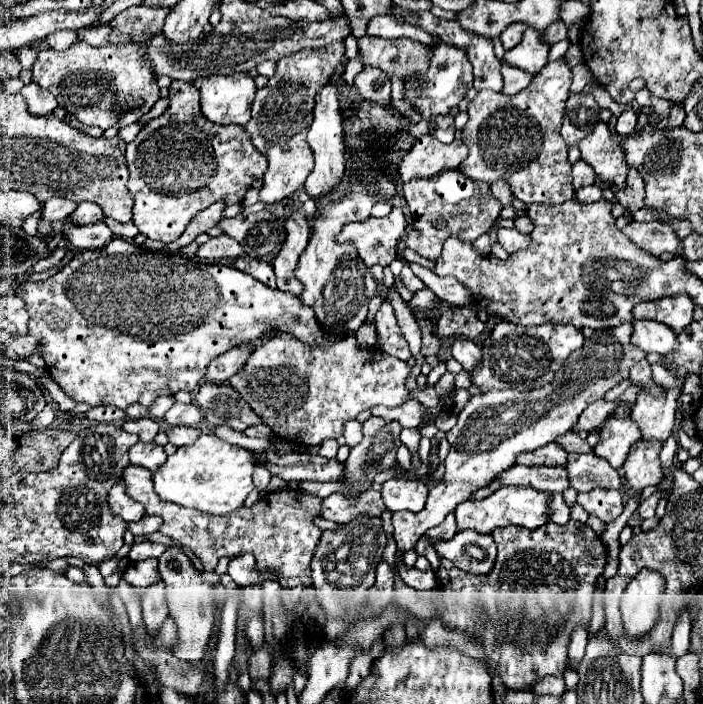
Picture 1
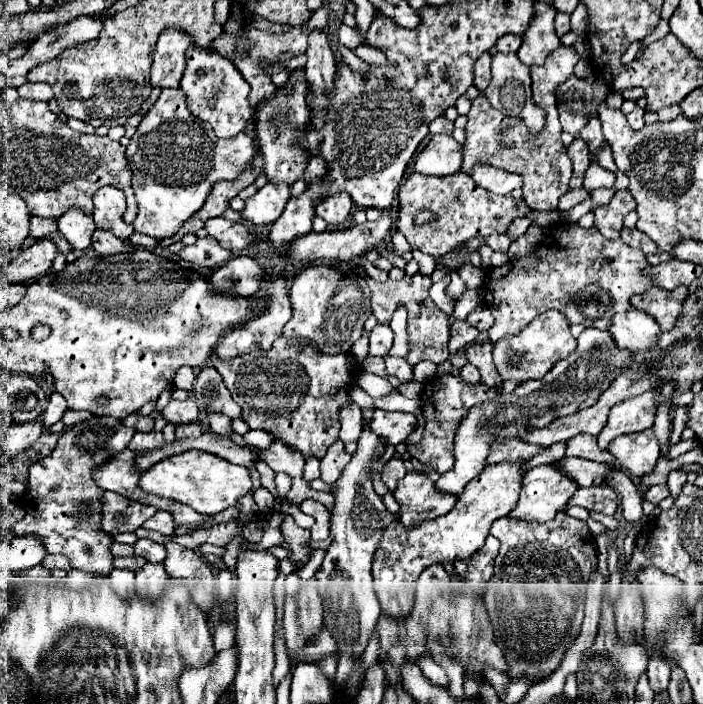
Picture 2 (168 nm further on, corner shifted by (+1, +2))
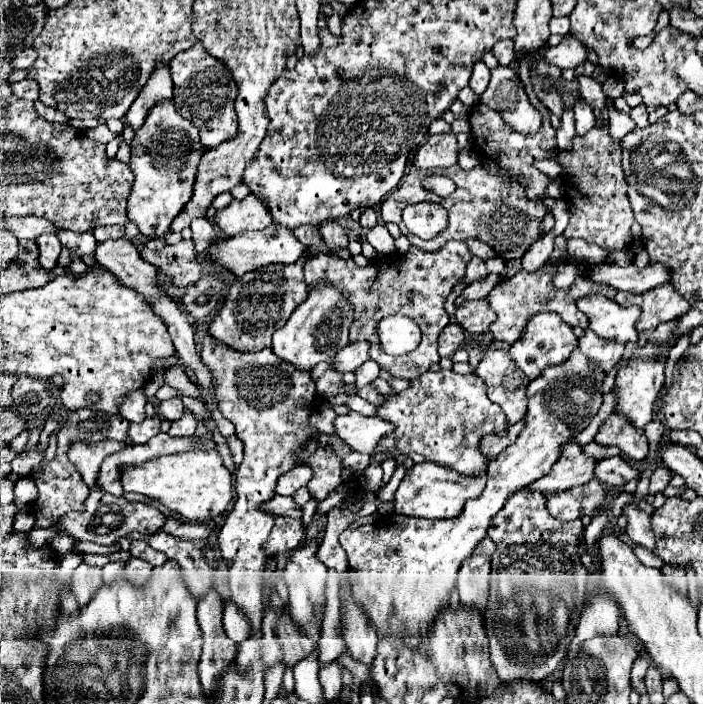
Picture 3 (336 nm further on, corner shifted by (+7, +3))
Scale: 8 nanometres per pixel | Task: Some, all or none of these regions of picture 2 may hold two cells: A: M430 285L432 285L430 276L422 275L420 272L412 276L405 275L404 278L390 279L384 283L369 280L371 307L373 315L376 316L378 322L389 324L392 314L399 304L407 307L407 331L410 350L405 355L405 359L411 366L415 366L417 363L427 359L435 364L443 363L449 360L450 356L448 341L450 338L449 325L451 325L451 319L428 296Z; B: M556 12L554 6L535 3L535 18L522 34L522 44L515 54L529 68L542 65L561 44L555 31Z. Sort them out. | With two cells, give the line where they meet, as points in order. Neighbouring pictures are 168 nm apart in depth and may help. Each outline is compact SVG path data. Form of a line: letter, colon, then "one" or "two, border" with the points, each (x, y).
A: one
B: one

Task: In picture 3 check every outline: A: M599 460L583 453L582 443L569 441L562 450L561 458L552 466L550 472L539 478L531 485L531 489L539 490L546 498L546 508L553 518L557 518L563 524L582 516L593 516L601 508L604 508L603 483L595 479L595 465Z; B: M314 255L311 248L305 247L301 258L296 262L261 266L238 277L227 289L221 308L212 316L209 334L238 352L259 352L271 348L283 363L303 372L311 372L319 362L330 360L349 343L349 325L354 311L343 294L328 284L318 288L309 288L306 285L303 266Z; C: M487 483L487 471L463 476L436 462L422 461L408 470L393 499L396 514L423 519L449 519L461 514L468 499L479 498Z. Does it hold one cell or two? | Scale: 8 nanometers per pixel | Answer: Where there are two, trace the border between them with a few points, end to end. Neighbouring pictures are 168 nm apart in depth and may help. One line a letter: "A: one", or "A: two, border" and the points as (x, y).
A: two, border (594, 479), (569, 488), (545, 495)
B: two, border (309, 288), (305, 299), (291, 313), (283, 326), (273, 333), (271, 347)
C: one

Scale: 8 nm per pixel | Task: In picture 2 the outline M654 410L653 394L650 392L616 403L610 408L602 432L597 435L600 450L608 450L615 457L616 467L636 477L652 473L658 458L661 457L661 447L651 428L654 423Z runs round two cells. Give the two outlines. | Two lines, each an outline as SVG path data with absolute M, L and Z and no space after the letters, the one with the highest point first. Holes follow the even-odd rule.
M650 392L616 403L610 408L608 419L597 435L600 450L607 450L615 439L648 430L654 423L654 400Z
M652 428L622 435L607 447L615 457L615 465L630 475L643 477L652 473L658 458L661 457L661 447L656 440Z

